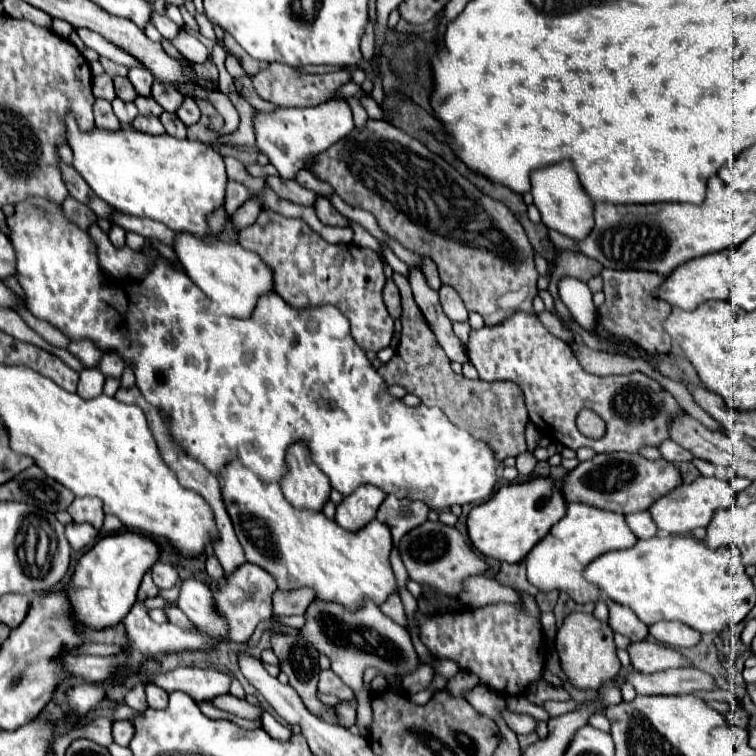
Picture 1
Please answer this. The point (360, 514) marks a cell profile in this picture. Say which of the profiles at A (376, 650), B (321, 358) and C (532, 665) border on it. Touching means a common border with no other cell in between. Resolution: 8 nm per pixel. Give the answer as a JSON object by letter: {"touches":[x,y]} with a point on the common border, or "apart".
{"A":"apart","B":{"touches":[365,484]},"C":"apart"}

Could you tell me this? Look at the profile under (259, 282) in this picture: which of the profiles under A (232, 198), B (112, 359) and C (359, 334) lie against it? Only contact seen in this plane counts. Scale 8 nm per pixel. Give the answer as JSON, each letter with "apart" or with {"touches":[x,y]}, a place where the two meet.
{"A":"apart","B":"apart","C":{"touches":[261,261]}}

